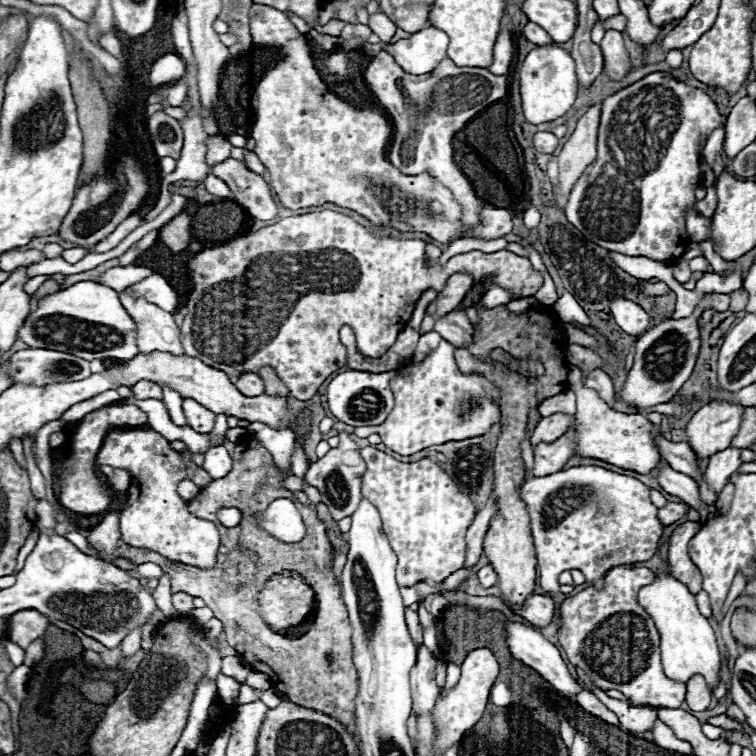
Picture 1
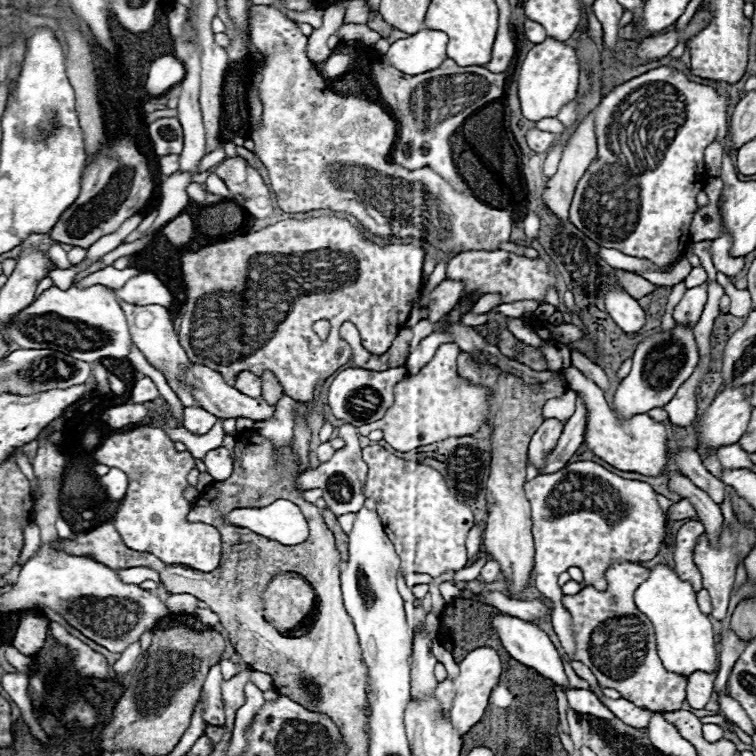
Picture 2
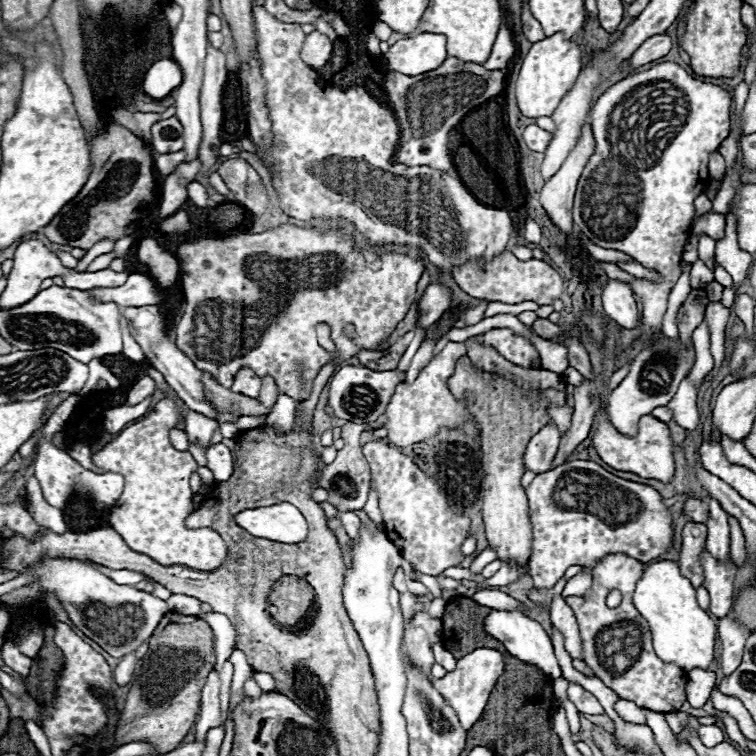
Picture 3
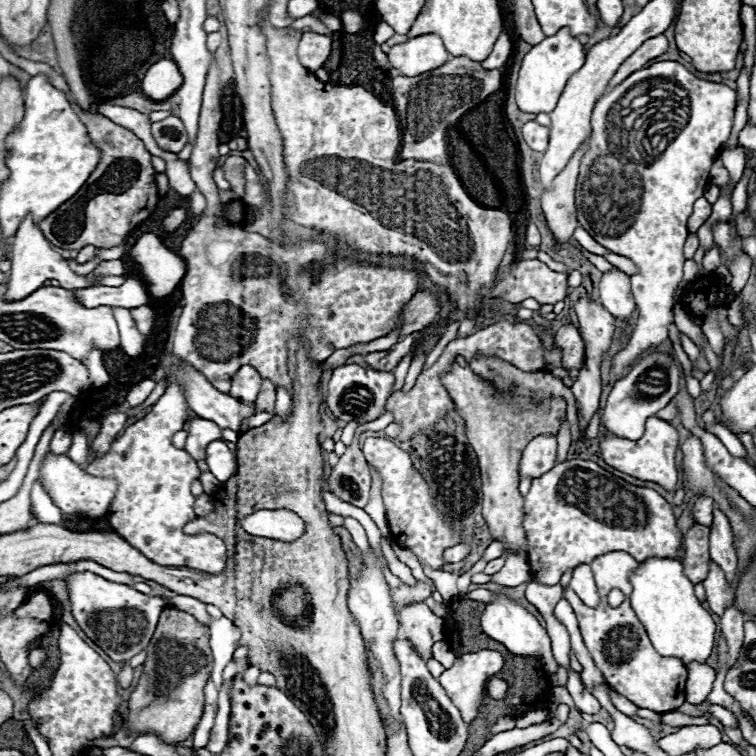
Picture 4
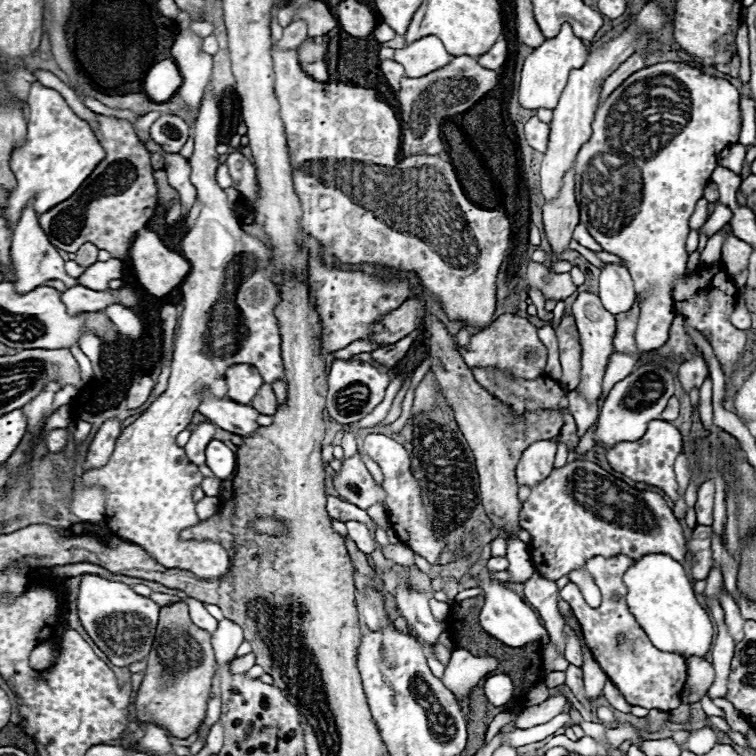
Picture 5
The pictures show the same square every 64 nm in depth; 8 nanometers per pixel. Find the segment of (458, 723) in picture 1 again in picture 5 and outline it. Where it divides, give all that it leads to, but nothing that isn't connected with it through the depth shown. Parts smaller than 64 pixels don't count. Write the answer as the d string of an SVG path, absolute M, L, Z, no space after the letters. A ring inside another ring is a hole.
M456 648L444 670L444 686L458 698L468 698L470 690L492 670L490 658L478 658L464 648Z

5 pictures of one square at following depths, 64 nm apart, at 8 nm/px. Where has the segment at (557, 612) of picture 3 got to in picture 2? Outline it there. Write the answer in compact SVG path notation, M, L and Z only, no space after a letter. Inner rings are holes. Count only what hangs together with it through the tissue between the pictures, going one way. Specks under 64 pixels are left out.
M572 462L566 464L562 470L552 474L538 474L530 482L524 484L526 498L532 504L532 522L534 522L534 544L536 544L536 556L534 556L534 580L536 588L542 592L544 598L551 603L551 623L562 642L564 652L568 658L574 654L574 632L572 632L572 616L562 604L562 591L558 585L558 576L566 572L570 566L578 566L584 572L586 584L596 584L600 590L604 590L604 568L614 560L630 560L630 562L646 562L652 560L664 538L666 538L666 514L660 508L656 500L656 492L650 484L638 482L638 480L626 480L620 478L606 468L602 468L596 462Z

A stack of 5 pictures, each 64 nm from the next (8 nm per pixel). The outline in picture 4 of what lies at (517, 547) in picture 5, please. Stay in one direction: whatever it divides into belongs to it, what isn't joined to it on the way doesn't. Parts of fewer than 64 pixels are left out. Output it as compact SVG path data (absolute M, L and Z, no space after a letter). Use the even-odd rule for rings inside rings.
M508 552L504 556L506 556L506 564L500 572L494 574L492 582L500 586L518 586L532 580L528 556L524 552Z

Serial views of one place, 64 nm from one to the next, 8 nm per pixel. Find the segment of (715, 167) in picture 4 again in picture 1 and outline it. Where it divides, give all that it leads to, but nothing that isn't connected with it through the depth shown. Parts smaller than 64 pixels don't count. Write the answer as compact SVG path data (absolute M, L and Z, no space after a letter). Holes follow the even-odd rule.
M718 128L716 132L712 132L712 136L708 138L708 142L706 142L704 150L702 150L702 156L704 156L704 160L708 162L710 168L714 168L716 158L722 154L722 142L724 142L724 130Z

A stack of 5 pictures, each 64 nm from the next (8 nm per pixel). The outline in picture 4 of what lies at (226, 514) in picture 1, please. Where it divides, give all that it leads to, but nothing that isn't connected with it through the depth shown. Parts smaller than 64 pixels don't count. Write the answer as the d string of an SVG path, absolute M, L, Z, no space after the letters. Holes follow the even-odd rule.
M260 510L242 520L242 526L252 536L264 536L272 540L296 540L304 532L302 520L288 510Z

